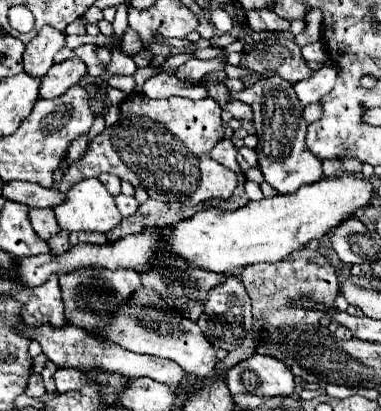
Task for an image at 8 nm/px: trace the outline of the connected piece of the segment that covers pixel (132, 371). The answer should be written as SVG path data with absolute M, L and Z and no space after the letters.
M43 325L39 329L31 329L31 327L25 327L25 329L31 339L37 339L41 343L43 353L59 367L71 367L71 369L81 369L81 371L111 371L111 373L121 373L125 377L149 377L153 381L167 383L173 387L179 387L181 379L185 377L185 371L177 363L171 363L169 359L131 353L131 351L107 341L105 337L87 333L85 329L75 327L75 325L67 325L61 329L53 329L47 325Z

